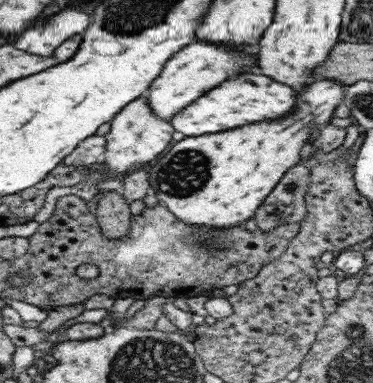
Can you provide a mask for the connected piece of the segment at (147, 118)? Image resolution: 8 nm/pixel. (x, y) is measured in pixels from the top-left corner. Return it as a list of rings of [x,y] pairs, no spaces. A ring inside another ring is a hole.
[[[139,96],[137,99],[127,103],[117,114],[113,115],[109,124],[109,130],[104,136],[106,140],[104,144],[105,151],[100,158],[100,164],[105,167],[101,171],[97,171],[97,169],[85,170],[81,182],[73,186],[58,186],[49,189],[45,195],[43,206],[39,208],[32,218],[38,225],[49,218],[55,208],[55,201],[61,196],[75,195],[92,206],[95,196],[102,191],[95,186],[97,182],[120,179],[123,174],[127,174],[131,170],[143,168],[144,165],[146,166],[150,160],[153,160],[155,156],[161,154],[167,148],[167,144],[172,140],[171,134],[174,131],[169,122],[165,122],[163,118],[157,118],[151,112],[151,108],[147,108],[147,97],[145,96]]]

